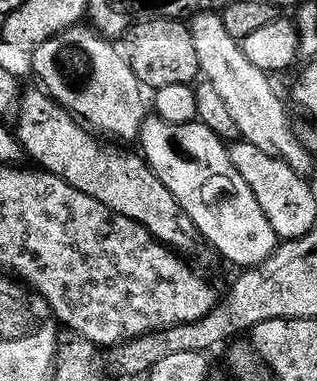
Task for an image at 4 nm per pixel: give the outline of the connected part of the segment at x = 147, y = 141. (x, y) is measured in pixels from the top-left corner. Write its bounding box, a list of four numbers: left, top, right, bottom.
[140,114,279,269]

